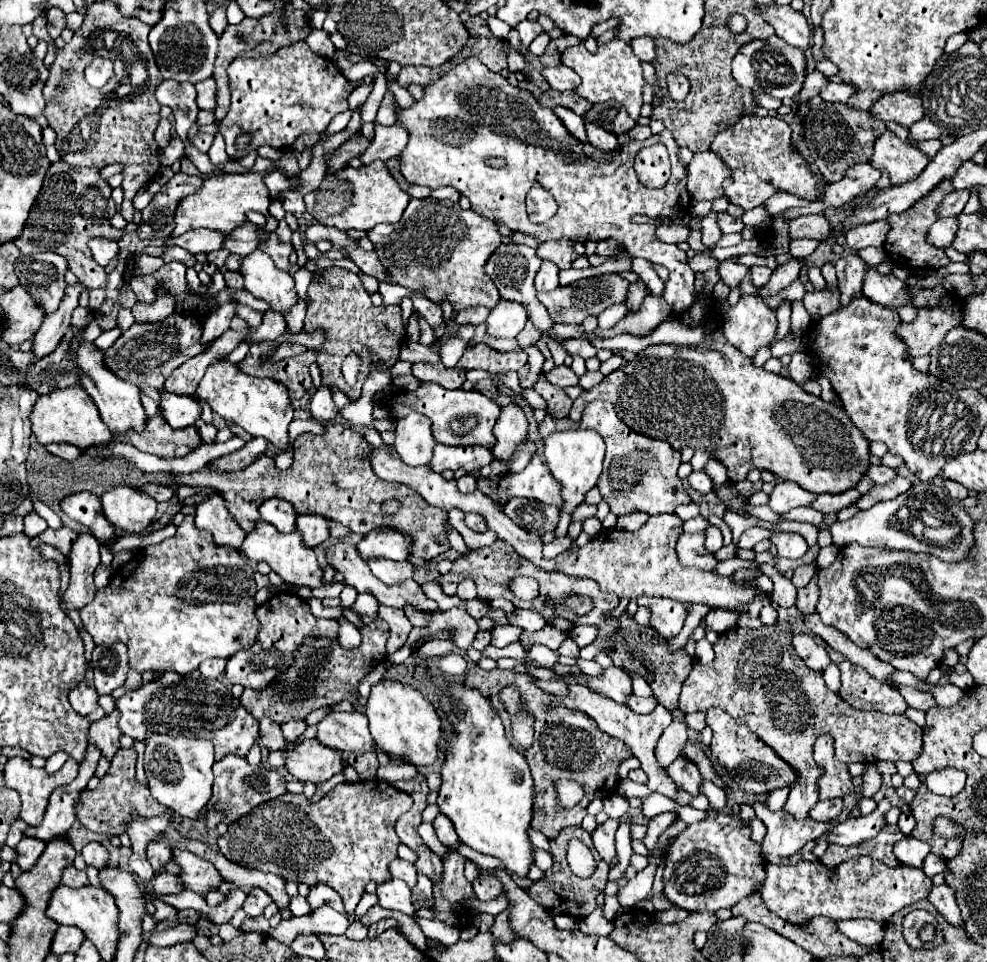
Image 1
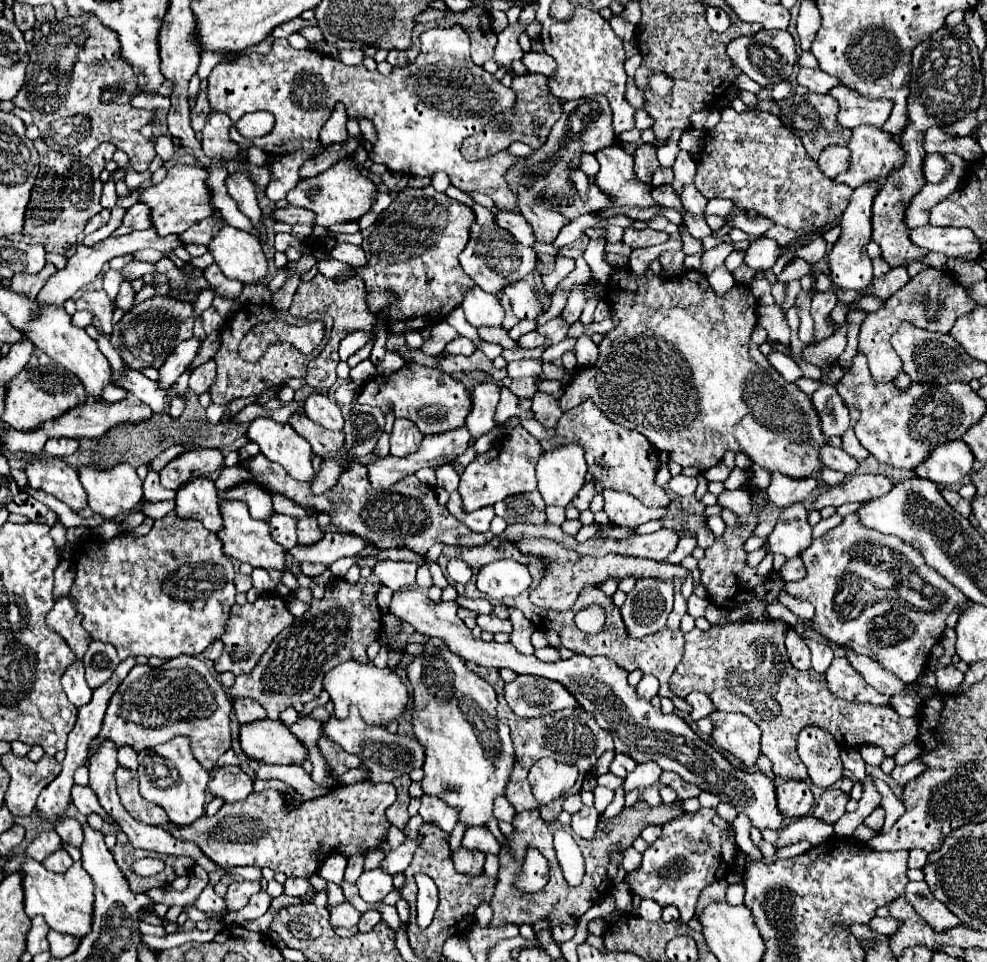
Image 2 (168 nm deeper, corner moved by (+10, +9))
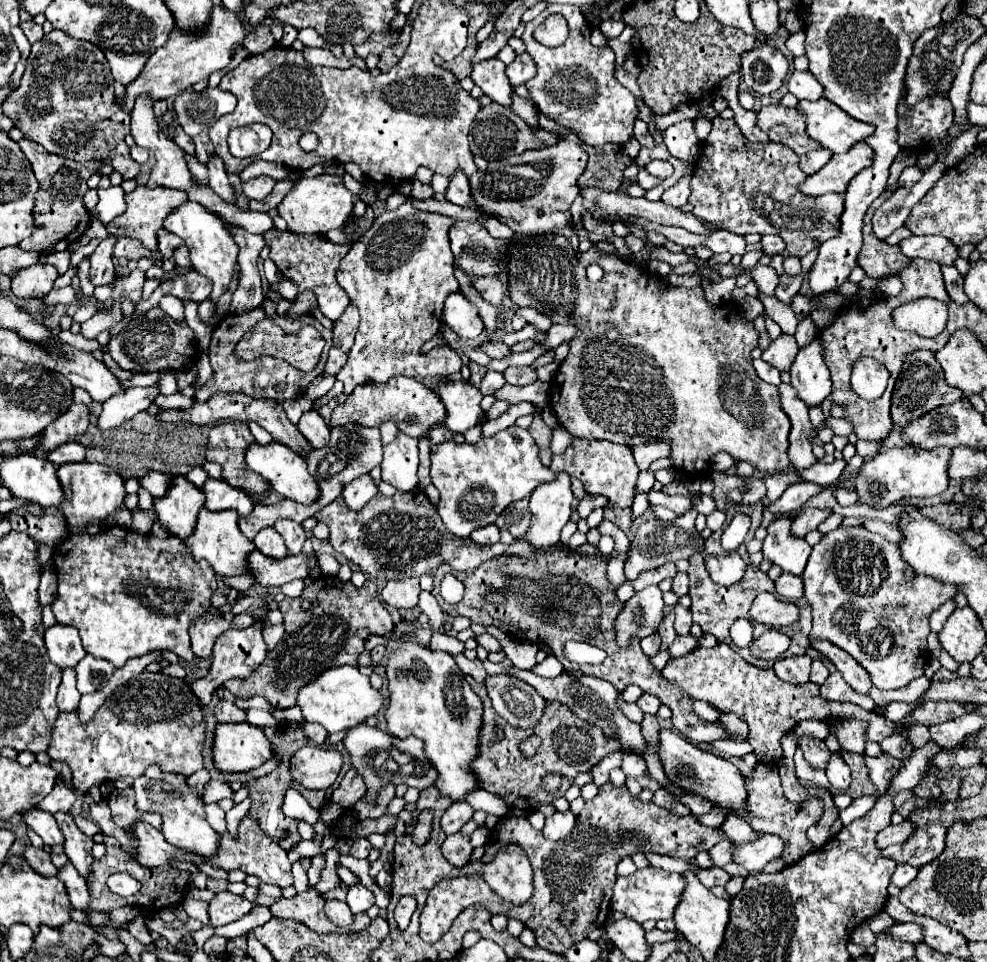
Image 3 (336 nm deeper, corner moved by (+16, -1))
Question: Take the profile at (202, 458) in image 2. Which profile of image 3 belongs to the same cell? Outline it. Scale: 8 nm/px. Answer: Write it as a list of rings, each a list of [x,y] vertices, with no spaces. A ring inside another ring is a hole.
[[[146,473],[138,481],[140,481],[140,487],[146,489],[152,497],[162,497],[162,493],[168,491],[168,479],[170,475],[166,473]]]

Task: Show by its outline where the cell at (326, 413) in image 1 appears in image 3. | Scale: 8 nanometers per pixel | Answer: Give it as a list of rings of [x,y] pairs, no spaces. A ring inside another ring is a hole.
[[[308,411],[302,415],[298,431],[304,435],[304,439],[312,449],[322,449],[330,441],[330,427],[316,411]]]

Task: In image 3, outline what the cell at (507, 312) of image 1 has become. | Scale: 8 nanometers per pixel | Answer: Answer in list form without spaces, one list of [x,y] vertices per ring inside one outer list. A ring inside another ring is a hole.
[[[450,293],[444,303],[442,321],[466,341],[474,341],[484,331],[482,319],[474,303],[470,303],[462,293]]]

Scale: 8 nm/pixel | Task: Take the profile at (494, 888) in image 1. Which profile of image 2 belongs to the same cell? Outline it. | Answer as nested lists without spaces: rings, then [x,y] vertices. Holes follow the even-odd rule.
[[[460,847],[460,851],[452,853],[452,861],[454,861],[456,871],[462,875],[478,877],[484,873],[484,853],[480,851],[468,851]]]

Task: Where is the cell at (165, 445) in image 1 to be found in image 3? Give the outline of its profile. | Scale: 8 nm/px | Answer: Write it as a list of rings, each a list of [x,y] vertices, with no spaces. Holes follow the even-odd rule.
[[[72,403],[68,407],[66,413],[62,413],[62,417],[58,417],[56,421],[52,421],[52,425],[48,425],[48,429],[44,431],[44,439],[40,443],[40,447],[34,451],[36,457],[44,455],[44,451],[52,451],[60,445],[64,445],[64,441],[74,441],[80,437],[80,433],[84,433],[88,427],[88,409],[82,403]]]

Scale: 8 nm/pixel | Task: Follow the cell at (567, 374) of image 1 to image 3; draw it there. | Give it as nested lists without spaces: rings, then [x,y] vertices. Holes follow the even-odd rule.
[[[488,371],[488,373],[484,375],[484,381],[480,383],[480,393],[482,393],[482,395],[494,395],[494,391],[498,391],[502,385],[504,385],[502,373]]]

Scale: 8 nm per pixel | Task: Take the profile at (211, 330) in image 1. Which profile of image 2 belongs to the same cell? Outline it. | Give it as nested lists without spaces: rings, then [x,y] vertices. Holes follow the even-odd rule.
[[[192,337],[192,339],[182,341],[180,347],[172,351],[172,355],[160,367],[160,379],[158,379],[158,383],[162,385],[162,389],[168,389],[190,367],[190,363],[194,361],[200,345],[202,345],[202,339]]]

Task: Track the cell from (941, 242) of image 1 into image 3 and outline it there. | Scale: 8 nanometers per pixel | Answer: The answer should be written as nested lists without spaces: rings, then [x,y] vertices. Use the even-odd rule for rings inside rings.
[[[924,235],[924,237],[908,237],[900,243],[900,249],[910,257],[924,257],[924,259],[932,259],[938,263],[948,263],[952,265],[954,259],[958,257],[958,247],[954,247],[948,239],[940,237],[940,235]]]

